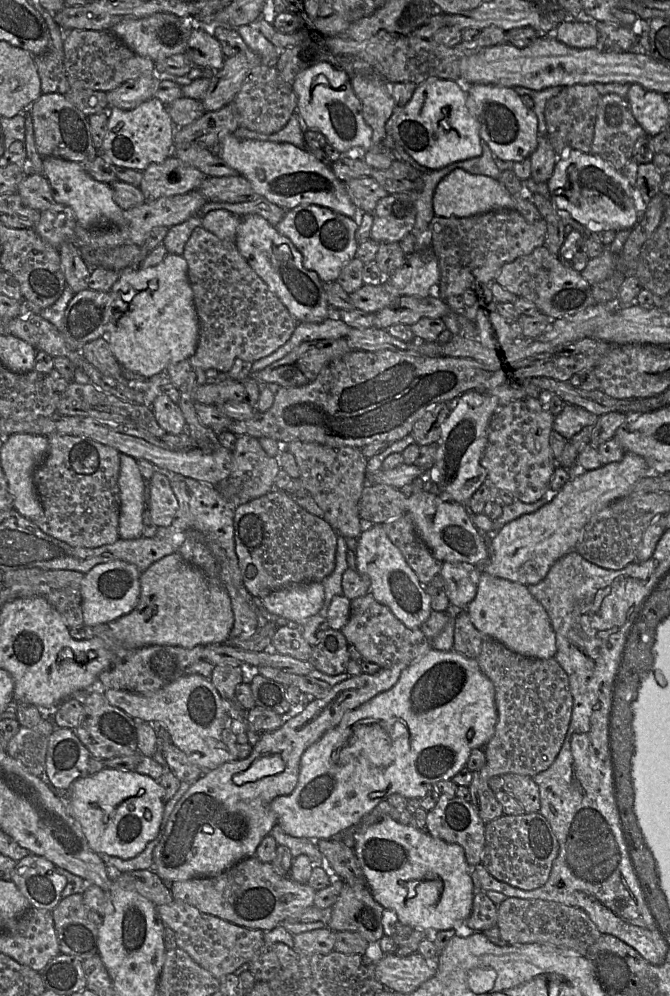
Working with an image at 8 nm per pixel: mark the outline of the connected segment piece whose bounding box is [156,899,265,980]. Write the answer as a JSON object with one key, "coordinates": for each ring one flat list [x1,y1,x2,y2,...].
{"coordinates":[[174,899,169,904,156,906,156,910,163,924,174,932,177,947,219,980,234,973,241,965,250,963,264,950,264,931,260,929,238,926]]}

